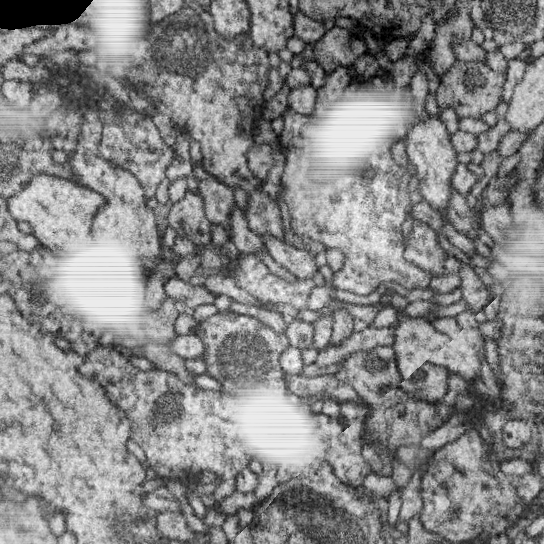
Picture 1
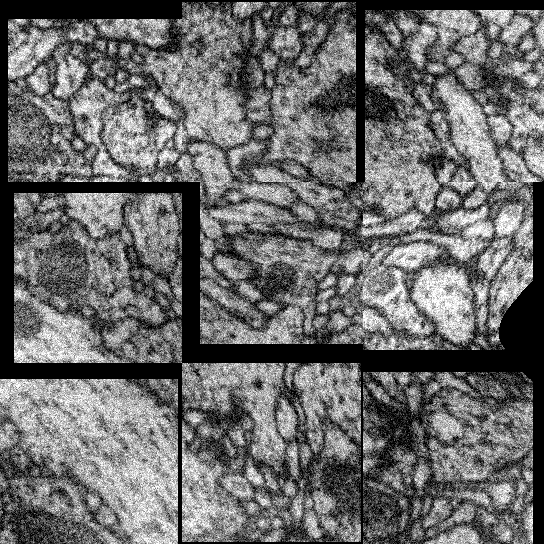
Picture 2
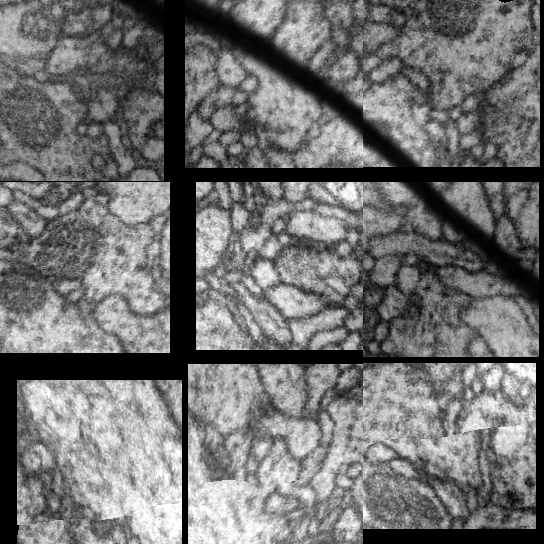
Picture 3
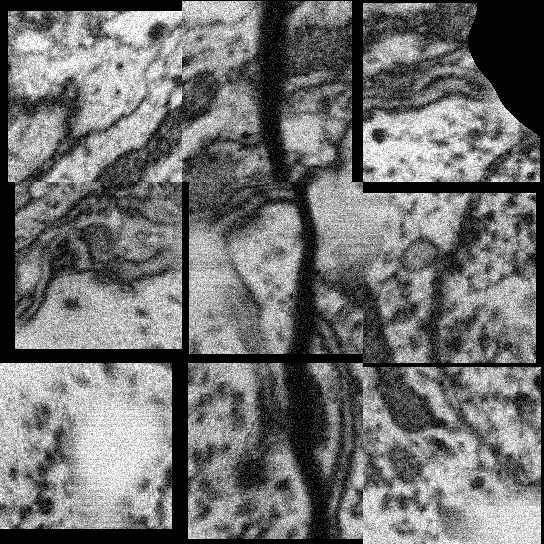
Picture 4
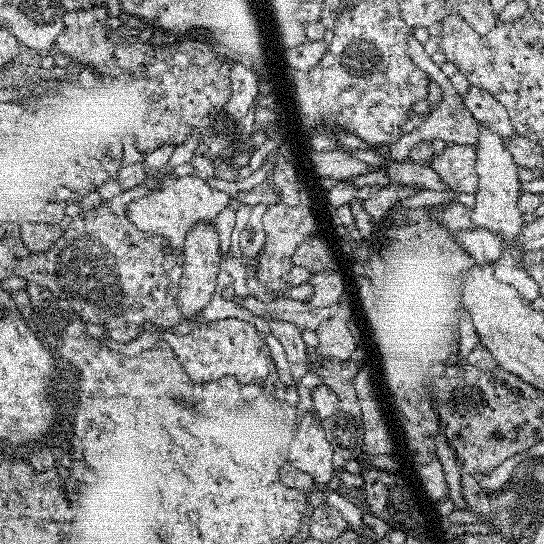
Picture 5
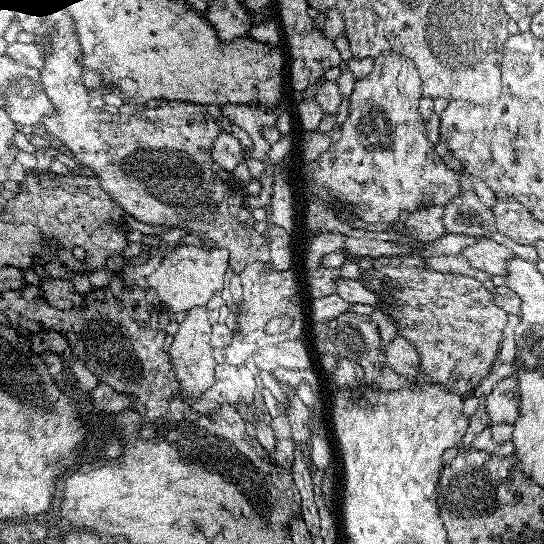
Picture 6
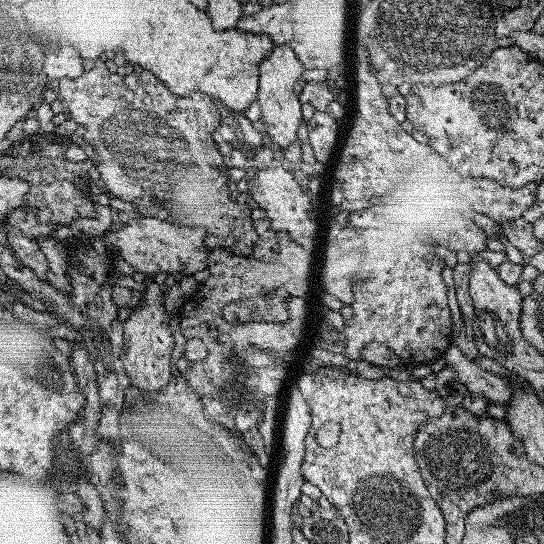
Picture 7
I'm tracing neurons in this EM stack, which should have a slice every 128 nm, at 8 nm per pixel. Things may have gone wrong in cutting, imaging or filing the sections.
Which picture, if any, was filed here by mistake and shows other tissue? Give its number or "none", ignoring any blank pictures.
4

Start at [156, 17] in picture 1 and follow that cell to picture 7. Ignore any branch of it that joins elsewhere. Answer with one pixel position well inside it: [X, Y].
[225, 9]

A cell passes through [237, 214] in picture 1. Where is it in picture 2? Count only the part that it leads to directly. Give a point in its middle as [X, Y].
[332, 204]

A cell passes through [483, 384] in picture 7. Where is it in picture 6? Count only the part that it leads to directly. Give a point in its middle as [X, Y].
[504, 398]

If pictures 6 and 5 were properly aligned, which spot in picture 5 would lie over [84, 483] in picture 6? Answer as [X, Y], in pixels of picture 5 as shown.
[99, 428]

